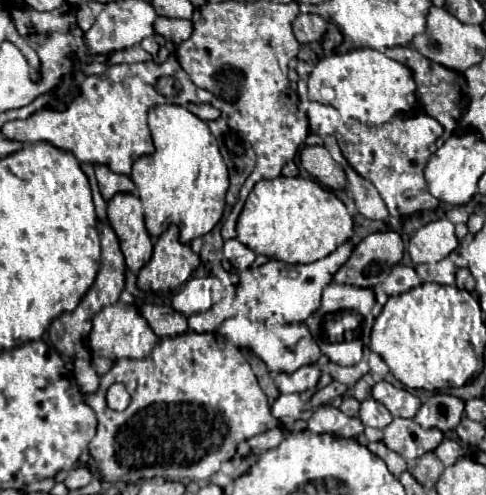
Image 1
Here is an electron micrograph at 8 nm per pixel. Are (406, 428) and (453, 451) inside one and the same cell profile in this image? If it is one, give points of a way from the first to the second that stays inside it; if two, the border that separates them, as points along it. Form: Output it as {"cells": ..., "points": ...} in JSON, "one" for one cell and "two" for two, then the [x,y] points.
{"cells":"two","points":[[434,452],[436,450],[436,447],[438,447],[438,445],[440,445],[440,443],[442,443],[442,441],[444,441],[445,439]]}

